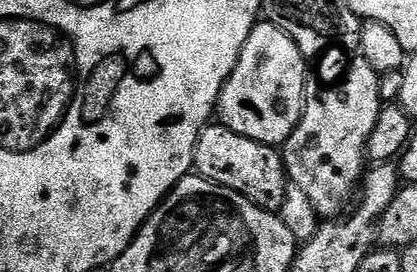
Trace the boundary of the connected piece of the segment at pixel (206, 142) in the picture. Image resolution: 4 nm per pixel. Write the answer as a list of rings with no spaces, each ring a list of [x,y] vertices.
[[[208,125],[196,141],[193,170],[208,181],[232,189],[265,211],[281,212],[288,186],[286,162],[278,147],[269,147],[260,141],[240,137],[224,125]]]

